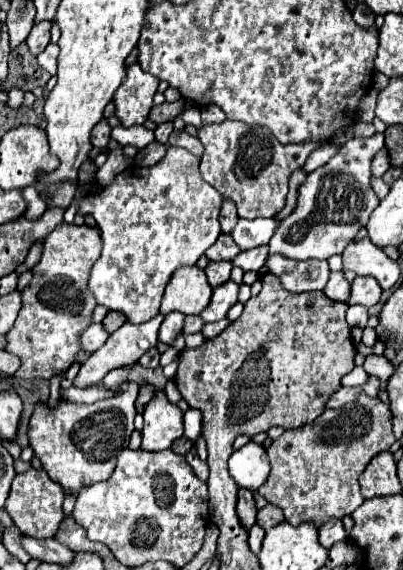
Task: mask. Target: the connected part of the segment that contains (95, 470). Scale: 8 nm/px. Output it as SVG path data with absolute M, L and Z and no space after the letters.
M127 383L125 389L109 399L97 403L75 403L59 399L55 407L47 403L35 403L35 411L29 419L29 447L43 463L49 477L77 495L77 491L89 483L105 481L115 469L117 453L129 445L133 433L135 399L139 383Z

